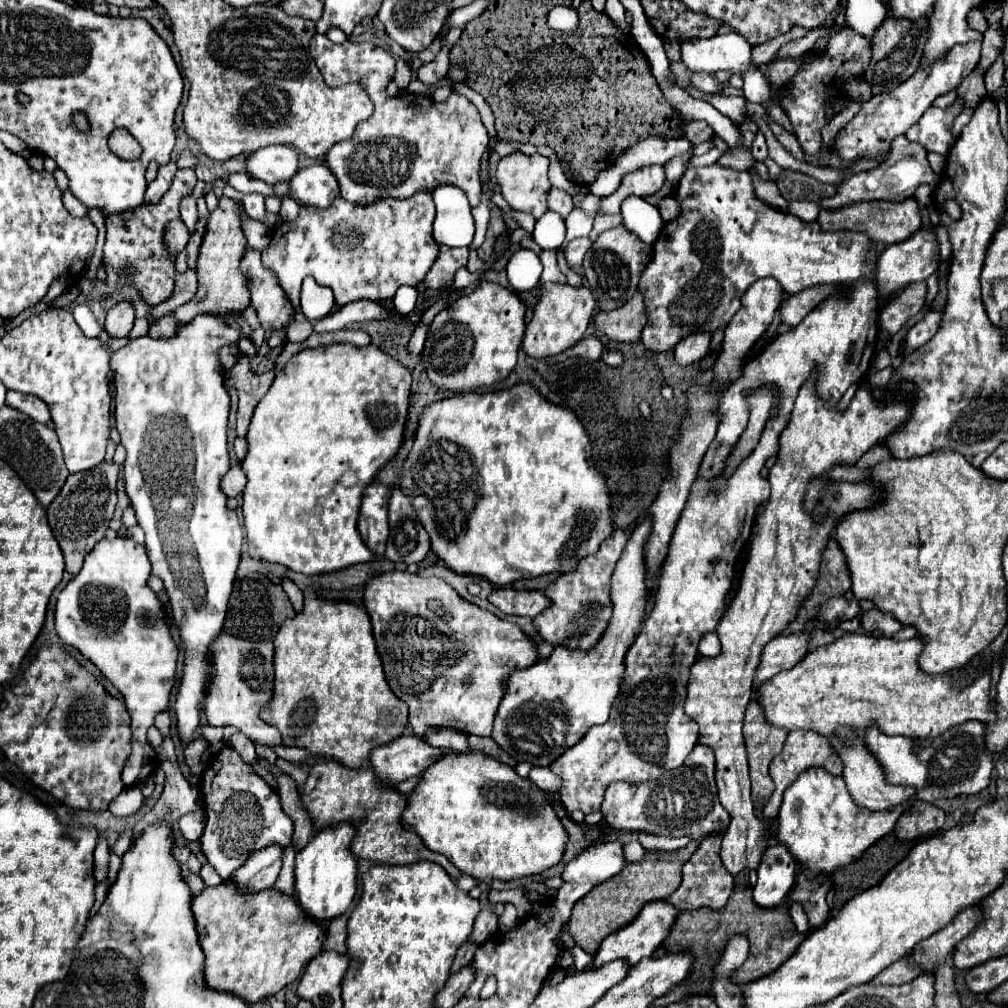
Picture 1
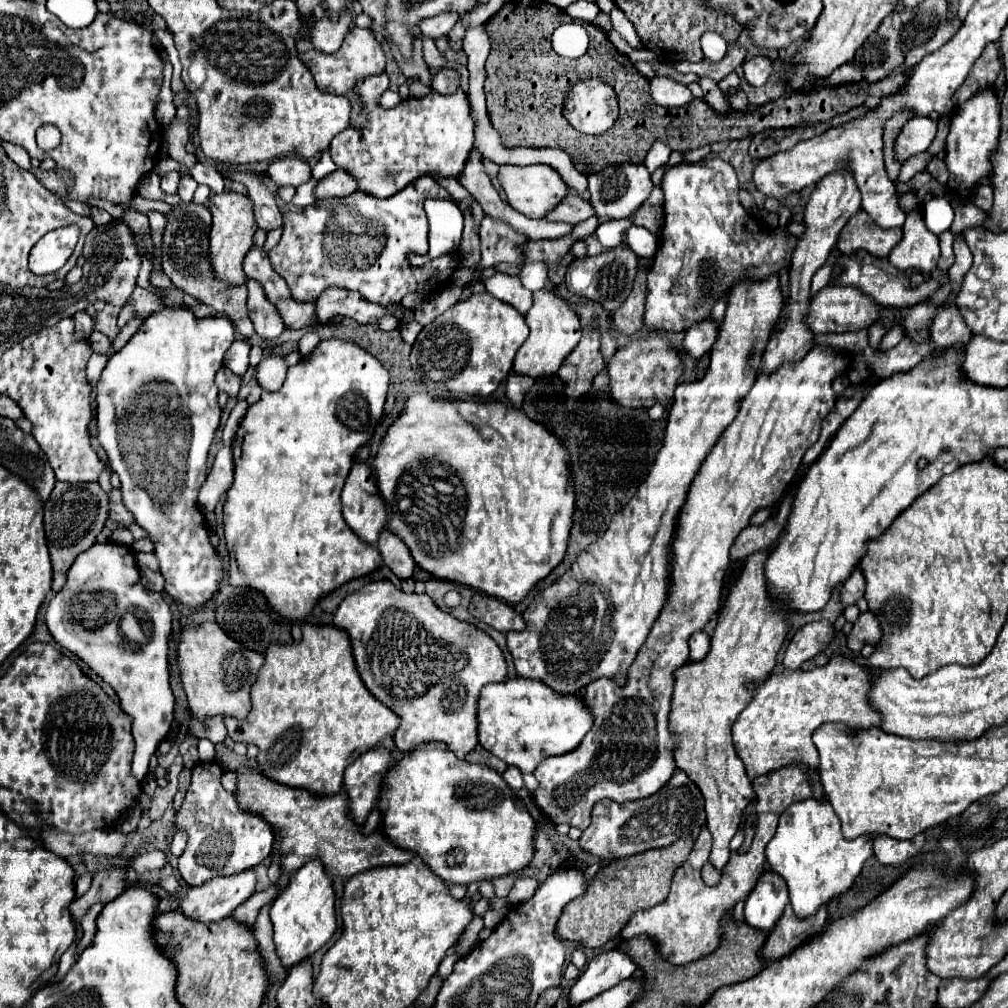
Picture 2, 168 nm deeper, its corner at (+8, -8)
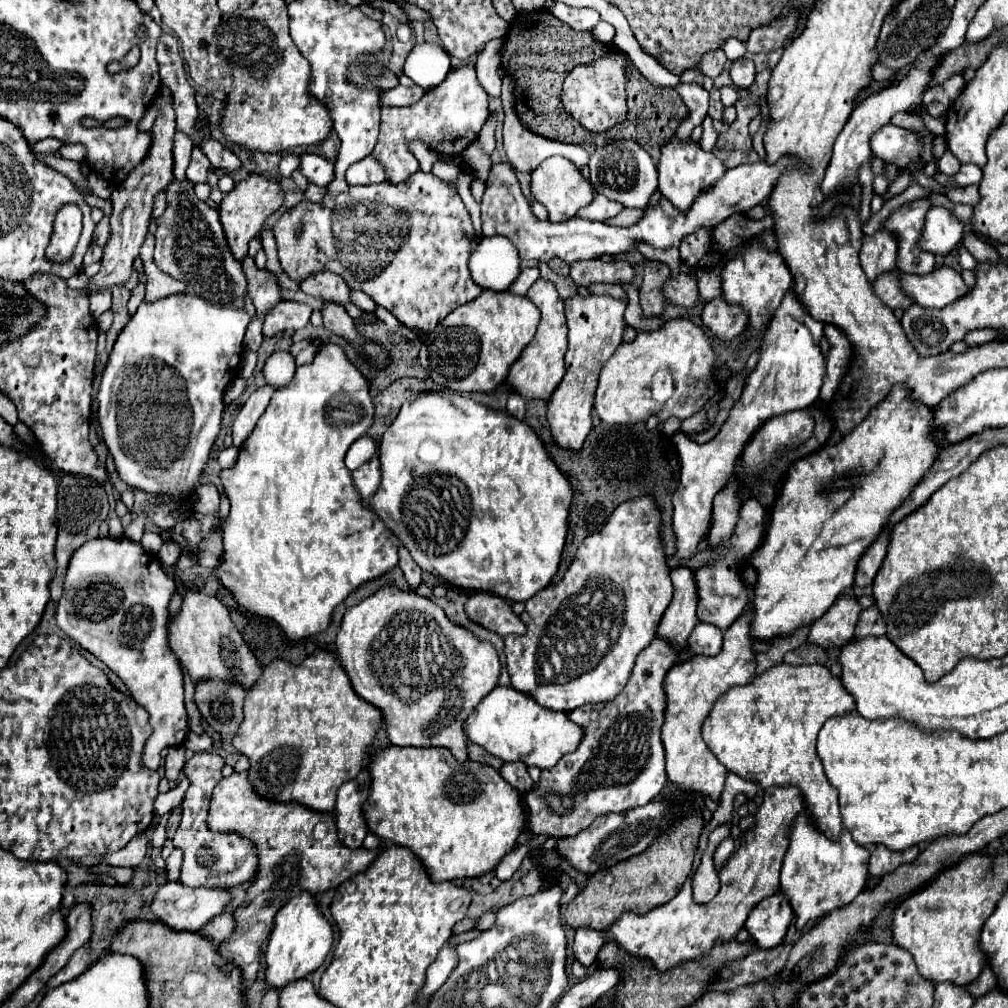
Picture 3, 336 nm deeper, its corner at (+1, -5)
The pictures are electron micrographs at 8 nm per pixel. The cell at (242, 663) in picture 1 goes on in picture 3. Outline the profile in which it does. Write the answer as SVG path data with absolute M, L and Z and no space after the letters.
M187 592L183 606L179 610L179 614L175 618L169 620L169 646L175 652L175 656L181 660L181 664L187 668L187 674L191 676L191 680L197 684L201 680L223 680L223 682L231 682L241 686L245 692L251 690L251 686L261 678L263 674L263 666L261 662L255 658L255 654L249 650L249 646L245 644L243 636L239 634L239 630L235 628L235 624L229 618L229 610L219 602L219 598L215 596L207 596L201 592Z

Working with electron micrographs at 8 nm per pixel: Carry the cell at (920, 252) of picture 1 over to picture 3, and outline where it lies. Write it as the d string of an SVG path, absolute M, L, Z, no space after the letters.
M931 206L925 218L925 226L919 238L919 248L931 254L949 254L963 236L963 224L941 206Z

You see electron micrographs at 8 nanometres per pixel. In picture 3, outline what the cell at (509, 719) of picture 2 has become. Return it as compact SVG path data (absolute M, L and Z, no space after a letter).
M513 686L493 688L469 714L465 722L465 732L471 742L483 746L489 754L499 756L505 762L519 760L527 766L551 768L563 754L577 750L583 738L583 728L575 722L569 722L567 712L555 712L549 708L537 706L529 694L513 690Z

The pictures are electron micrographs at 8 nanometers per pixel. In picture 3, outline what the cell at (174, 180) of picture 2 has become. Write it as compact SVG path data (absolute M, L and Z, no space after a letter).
M177 132L175 134L175 144L173 144L173 176L175 180L185 180L185 170L189 166L189 158L191 158L191 148L193 148L193 142Z

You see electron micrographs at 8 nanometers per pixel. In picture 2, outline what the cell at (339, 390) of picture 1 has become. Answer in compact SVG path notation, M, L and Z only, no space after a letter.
M324 339L318 343L318 347L302 359L298 365L288 369L286 381L280 391L276 393L262 393L262 399L248 407L244 421L240 423L240 429L236 433L236 439L232 443L232 453L234 453L234 481L226 493L226 503L224 503L224 537L226 537L226 547L230 555L230 575L228 583L232 587L252 587L260 591L266 597L268 607L280 615L280 619L288 623L302 623L314 609L316 601L334 589L342 587L350 579L364 577L378 569L382 565L380 551L374 545L368 545L360 537L354 535L352 529L348 529L344 517L342 517L342 505L340 505L340 491L344 485L344 479L348 477L348 471L352 469L354 461L352 455L358 447L364 447L370 443L374 429L382 417L382 409L386 403L386 393L388 393L388 383L390 383L390 373L380 365L378 359L374 359L368 351L354 343L346 343L340 339Z

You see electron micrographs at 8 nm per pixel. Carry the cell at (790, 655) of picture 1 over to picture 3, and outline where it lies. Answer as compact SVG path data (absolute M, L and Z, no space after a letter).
M851 594L841 596L825 616L813 622L809 630L809 644L817 644L821 648L845 646L853 638L853 630L859 618L859 604Z

